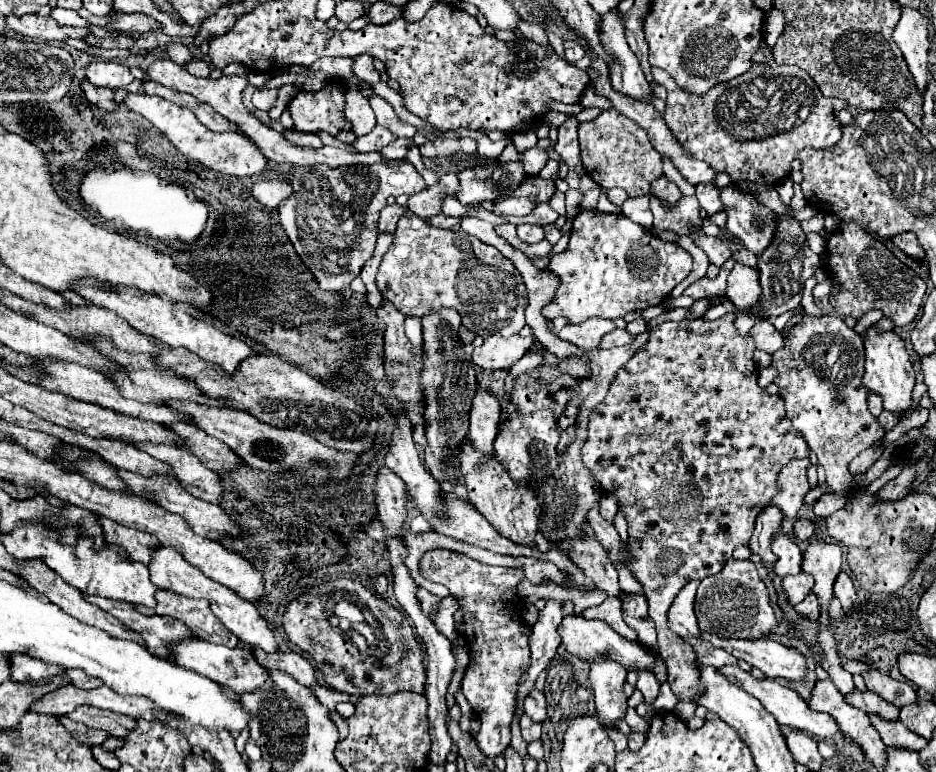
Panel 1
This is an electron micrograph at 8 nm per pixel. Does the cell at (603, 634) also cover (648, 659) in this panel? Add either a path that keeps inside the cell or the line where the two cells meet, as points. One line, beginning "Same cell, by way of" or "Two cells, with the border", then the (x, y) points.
Same cell, by way of (626, 652)

